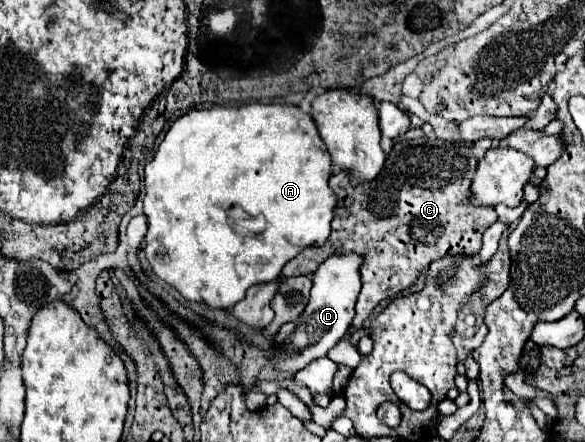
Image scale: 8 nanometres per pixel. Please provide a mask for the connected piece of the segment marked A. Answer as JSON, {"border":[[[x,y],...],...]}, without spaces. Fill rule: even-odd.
{"border":[[[246,104],[240,108],[234,106],[212,106],[212,108],[200,108],[190,110],[184,116],[180,116],[170,130],[166,132],[164,140],[160,142],[160,148],[152,162],[144,168],[144,184],[146,184],[146,198],[144,198],[144,214],[148,218],[148,232],[146,232],[146,258],[154,270],[154,274],[170,284],[174,290],[178,290],[186,300],[190,302],[202,302],[208,308],[214,310],[232,310],[236,302],[240,302],[250,286],[274,282],[280,276],[280,270],[286,262],[290,262],[302,248],[306,246],[322,246],[326,238],[330,236],[330,222],[332,222],[332,210],[334,210],[334,194],[328,188],[328,178],[332,174],[332,162],[330,154],[326,154],[326,146],[322,146],[322,138],[318,138],[318,130],[312,122],[312,118],[296,106],[288,104]],[[228,210],[233,210],[238,218],[253,218],[262,213],[266,216],[266,230],[260,236],[250,236],[244,230],[234,230],[228,224]]]}

